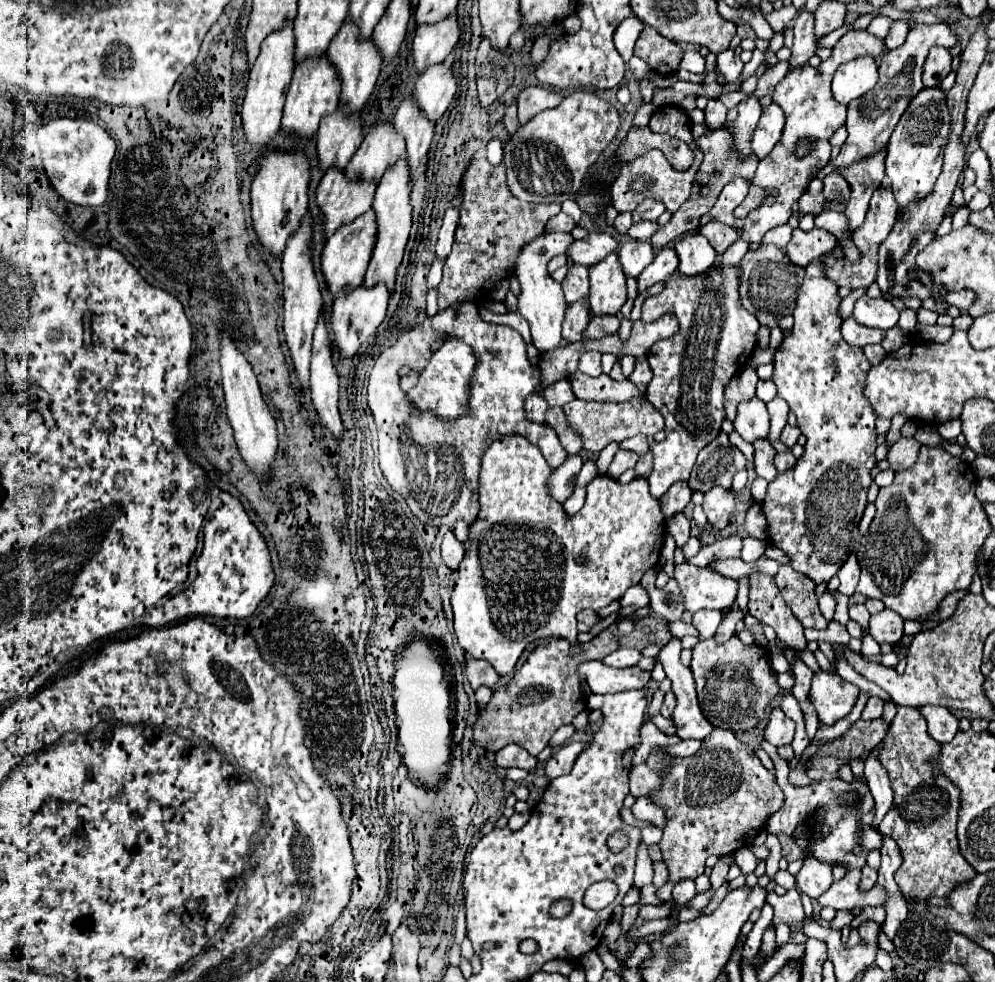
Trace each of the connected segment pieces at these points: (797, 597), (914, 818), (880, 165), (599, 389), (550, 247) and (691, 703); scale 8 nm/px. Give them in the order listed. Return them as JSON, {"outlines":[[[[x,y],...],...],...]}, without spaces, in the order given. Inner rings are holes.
{"outlines":[[[[780,565],[778,575],[774,577],[786,605],[792,609],[794,617],[802,623],[802,627],[826,629],[828,621],[818,611],[818,597],[814,595],[814,583],[794,571],[790,565]]],[[[900,707],[878,747],[878,759],[888,771],[894,805],[882,819],[880,833],[892,837],[902,851],[902,865],[894,879],[906,899],[926,899],[928,895],[948,897],[958,885],[970,883],[976,871],[960,855],[956,839],[958,793],[940,771],[932,771],[928,759],[936,759],[940,743],[926,731],[926,719],[914,707]]],[[[876,155],[876,159],[866,159],[864,163],[852,163],[852,167],[836,169],[836,173],[840,173],[852,189],[844,209],[844,215],[848,217],[848,235],[852,235],[860,223],[864,223],[870,197],[884,179],[884,155]]],[[[576,371],[570,377],[572,391],[578,399],[600,399],[600,401],[630,401],[642,397],[638,387],[630,381],[612,381],[608,375],[600,377],[588,377],[580,371]]],[[[544,233],[540,239],[534,239],[532,243],[528,243],[528,247],[520,251],[520,259],[516,261],[516,277],[522,285],[522,293],[518,297],[518,311],[530,323],[532,343],[540,353],[554,351],[562,345],[560,331],[562,331],[562,321],[566,313],[566,299],[564,299],[562,285],[552,281],[546,265],[554,255],[558,253],[566,255],[572,243],[574,239],[570,233]]],[[[672,637],[658,655],[666,677],[672,681],[672,693],[676,695],[676,707],[672,711],[672,723],[676,727],[674,735],[680,739],[704,739],[714,727],[700,711],[692,671],[680,663],[680,651],[680,639]]]]}

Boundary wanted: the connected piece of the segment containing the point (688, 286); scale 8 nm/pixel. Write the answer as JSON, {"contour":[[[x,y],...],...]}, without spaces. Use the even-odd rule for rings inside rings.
{"contour":[[[714,263],[708,269],[706,279],[680,277],[680,273],[674,273],[666,277],[664,289],[656,295],[656,299],[652,295],[642,303],[644,323],[670,313],[670,315],[676,315],[678,325],[680,325],[680,329],[672,337],[656,341],[648,351],[648,361],[650,361],[654,377],[646,387],[646,399],[654,405],[656,411],[660,411],[660,415],[664,417],[664,425],[666,425],[664,427],[666,439],[662,443],[652,445],[654,471],[648,477],[648,481],[650,481],[650,491],[656,497],[662,497],[676,481],[686,481],[690,477],[698,451],[704,449],[712,439],[716,439],[716,435],[720,433],[720,425],[726,419],[724,387],[734,377],[734,373],[738,373],[746,365],[748,357],[754,353],[756,333],[760,329],[760,323],[740,303],[740,293],[738,293],[740,273],[742,273],[740,265],[720,267],[720,263]]]}

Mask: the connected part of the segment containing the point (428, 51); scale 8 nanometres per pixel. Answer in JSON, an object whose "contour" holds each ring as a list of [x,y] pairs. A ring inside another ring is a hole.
{"contour":[[[454,15],[438,21],[438,23],[422,23],[416,29],[416,37],[412,43],[412,55],[418,71],[432,63],[442,63],[446,55],[454,49],[460,39],[460,25]]]}

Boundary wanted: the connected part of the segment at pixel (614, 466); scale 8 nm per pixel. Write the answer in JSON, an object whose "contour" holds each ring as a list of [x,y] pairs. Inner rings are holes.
{"contour":[[[618,451],[614,455],[614,461],[608,467],[608,475],[618,479],[626,469],[632,469],[636,465],[636,461],[638,461],[636,453],[632,453],[632,451]]]}

